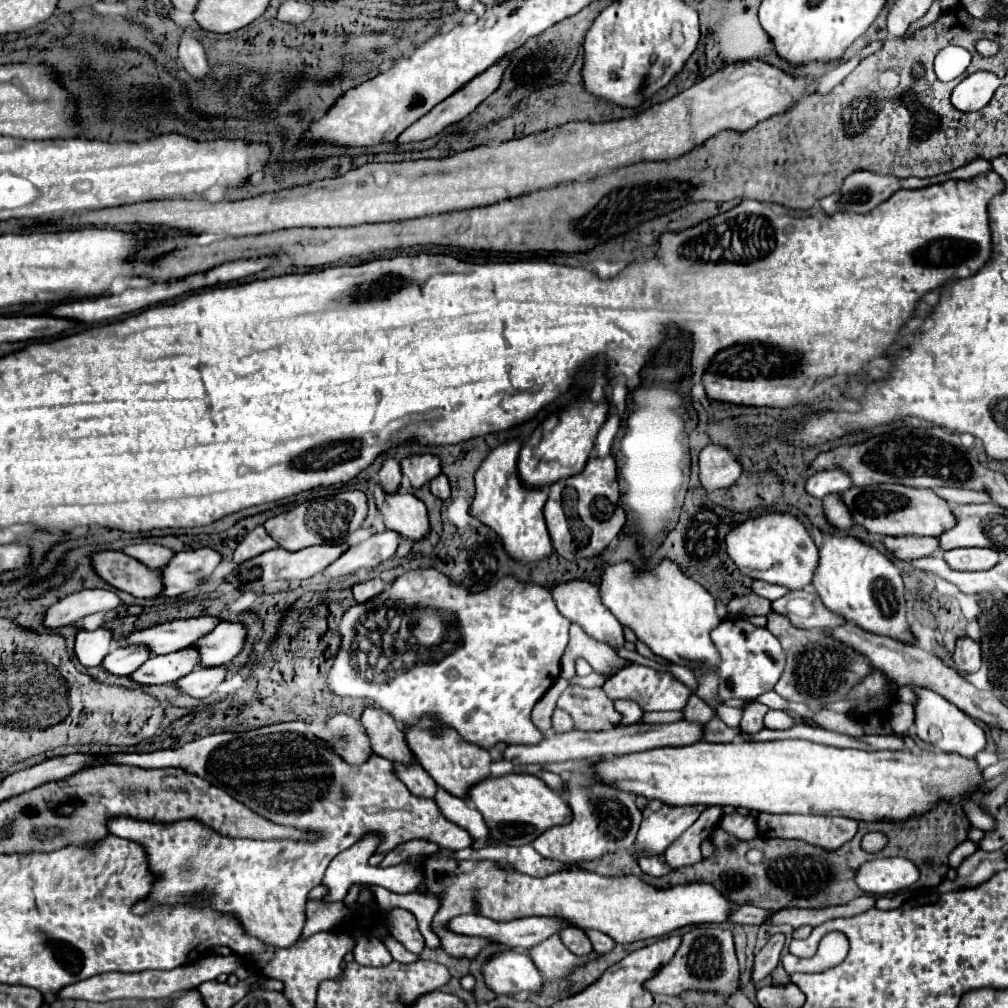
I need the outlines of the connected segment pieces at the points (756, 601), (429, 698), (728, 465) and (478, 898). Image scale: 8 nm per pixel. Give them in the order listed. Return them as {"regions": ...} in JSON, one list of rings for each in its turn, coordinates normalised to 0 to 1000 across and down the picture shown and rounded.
{"regions":[[[[744,588],[744,590],[738,590],[738,592],[728,592],[724,598],[722,598],[722,606],[724,608],[732,608],[732,610],[760,610],[764,608],[764,596],[750,590],[750,588]]],[[[431,563],[411,564],[403,570],[393,572],[387,580],[383,580],[383,584],[377,590],[373,590],[373,592],[369,592],[361,598],[353,598],[351,602],[341,606],[341,610],[335,618],[337,642],[335,642],[331,658],[329,658],[329,662],[323,670],[323,682],[325,682],[327,688],[337,689],[337,691],[345,689],[345,691],[369,693],[375,701],[383,703],[391,711],[395,721],[411,719],[411,715],[415,711],[419,711],[419,707],[431,707],[438,717],[444,717],[448,723],[452,723],[462,735],[472,737],[478,743],[486,743],[494,737],[532,739],[540,733],[540,729],[528,717],[526,707],[528,707],[528,701],[532,699],[532,695],[552,678],[552,672],[556,670],[556,652],[558,652],[558,648],[563,640],[563,622],[565,622],[565,616],[552,604],[544,584],[530,580],[530,578],[516,578],[510,570],[498,572],[494,578],[486,580],[484,584],[480,584],[476,588],[466,588],[460,580],[450,580],[440,568],[437,568]]],[[[700,441],[694,447],[694,477],[700,487],[724,483],[736,469],[730,451],[716,441]]],[[[437,842],[435,846],[421,852],[421,876],[415,884],[431,886],[438,892],[429,922],[437,930],[440,941],[450,949],[472,949],[484,934],[474,934],[474,930],[450,930],[442,926],[440,918],[446,910],[474,906],[490,914],[508,914],[514,910],[534,910],[534,908],[556,908],[563,916],[575,922],[593,922],[605,928],[611,936],[627,936],[635,932],[655,930],[679,918],[692,916],[718,916],[724,906],[730,904],[726,894],[720,894],[708,878],[683,876],[669,878],[663,882],[651,882],[639,876],[635,870],[599,870],[579,862],[554,864],[544,870],[526,870],[520,866],[498,866],[490,862],[490,854],[450,854],[448,844]]]]}

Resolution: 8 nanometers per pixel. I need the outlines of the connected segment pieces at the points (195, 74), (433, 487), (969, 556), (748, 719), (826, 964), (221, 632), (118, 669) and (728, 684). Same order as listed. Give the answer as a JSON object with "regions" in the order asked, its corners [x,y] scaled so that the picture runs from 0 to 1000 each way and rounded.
{"regions":[[[[181,35],[179,41],[179,49],[177,49],[177,59],[181,61],[183,68],[188,72],[188,76],[196,82],[202,82],[202,78],[206,76],[206,61],[204,61],[204,53],[200,49],[200,45],[188,37],[188,35]]],[[[435,471],[435,473],[431,473],[427,479],[425,479],[425,483],[427,483],[427,487],[429,487],[429,491],[433,491],[435,495],[438,495],[438,497],[442,497],[444,493],[446,493],[446,481],[444,481],[444,473],[442,471]]],[[[942,545],[937,547],[937,557],[950,566],[978,566],[990,559],[990,549],[986,545]]],[[[742,699],[738,703],[738,709],[736,709],[736,715],[734,715],[734,723],[740,725],[740,727],[748,727],[748,725],[754,725],[758,719],[756,719],[756,713],[760,709],[760,701],[758,699]]],[[[823,926],[819,930],[815,930],[813,939],[810,943],[808,949],[804,951],[794,951],[788,947],[778,947],[778,961],[782,965],[812,965],[815,961],[823,961],[827,957],[831,957],[835,951],[839,949],[839,941],[837,941],[837,930],[833,926]]],[[[216,618],[208,628],[200,630],[192,642],[198,648],[198,662],[224,660],[242,640],[244,626],[238,618]]],[[[135,640],[131,642],[117,642],[111,644],[99,658],[101,664],[105,664],[111,670],[129,670],[133,664],[137,664],[137,660],[141,660],[141,656],[145,656],[149,652],[149,648],[145,648],[145,644],[137,644]]],[[[716,616],[704,628],[712,648],[714,648],[714,688],[716,693],[748,693],[764,686],[778,664],[778,648],[774,636],[760,624],[750,622],[744,616]]]]}

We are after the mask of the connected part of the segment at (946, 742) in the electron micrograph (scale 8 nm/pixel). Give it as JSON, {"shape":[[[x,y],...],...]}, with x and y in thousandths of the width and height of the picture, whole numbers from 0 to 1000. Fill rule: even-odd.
{"shape":[[[903,680],[907,689],[909,689],[909,697],[907,697],[907,721],[909,721],[909,729],[923,737],[925,741],[938,745],[938,747],[952,747],[956,751],[966,751],[970,745],[976,743],[978,739],[978,729],[976,725],[954,705],[950,703],[946,697],[938,695],[935,689],[927,688],[925,684],[919,682],[907,682]]]}

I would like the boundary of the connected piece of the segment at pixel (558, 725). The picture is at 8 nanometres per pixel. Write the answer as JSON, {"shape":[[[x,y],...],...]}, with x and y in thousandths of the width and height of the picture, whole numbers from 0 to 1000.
{"shape":[[[552,703],[552,705],[550,705],[550,711],[548,711],[548,723],[550,723],[552,727],[567,725],[567,723],[569,723],[569,715],[567,715],[567,711],[565,711],[562,705]]]}

